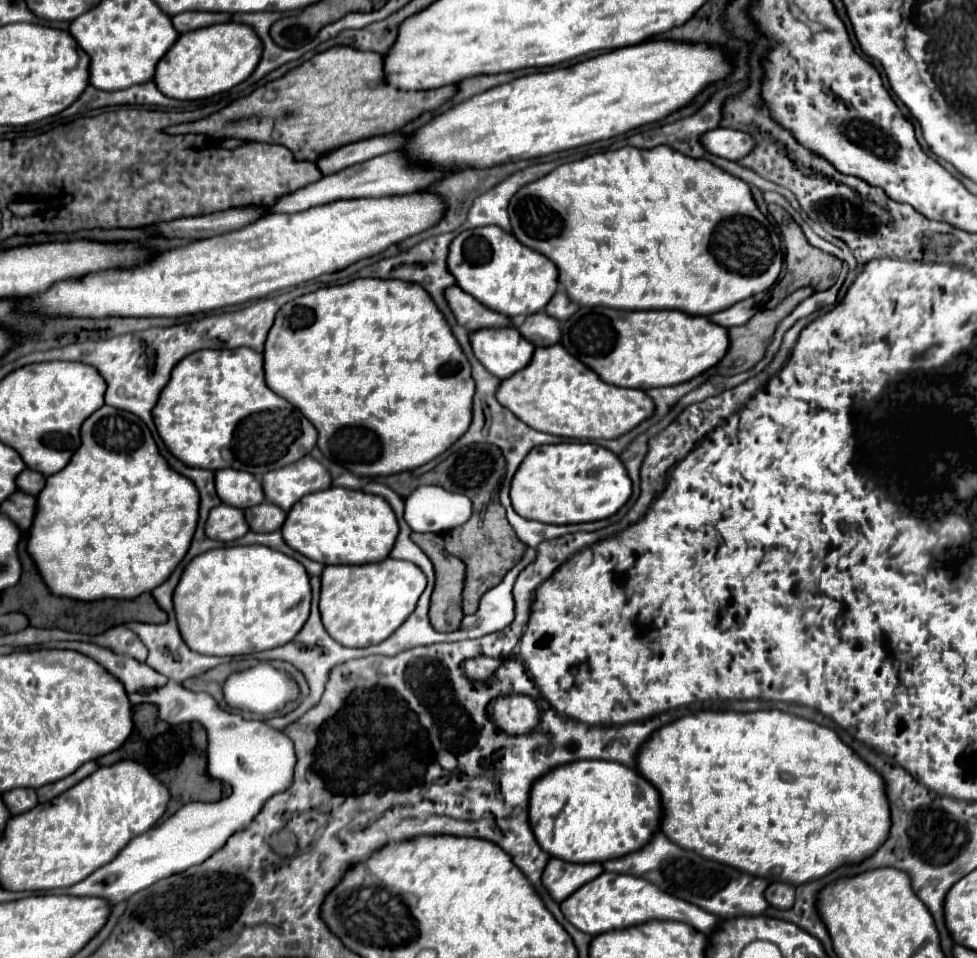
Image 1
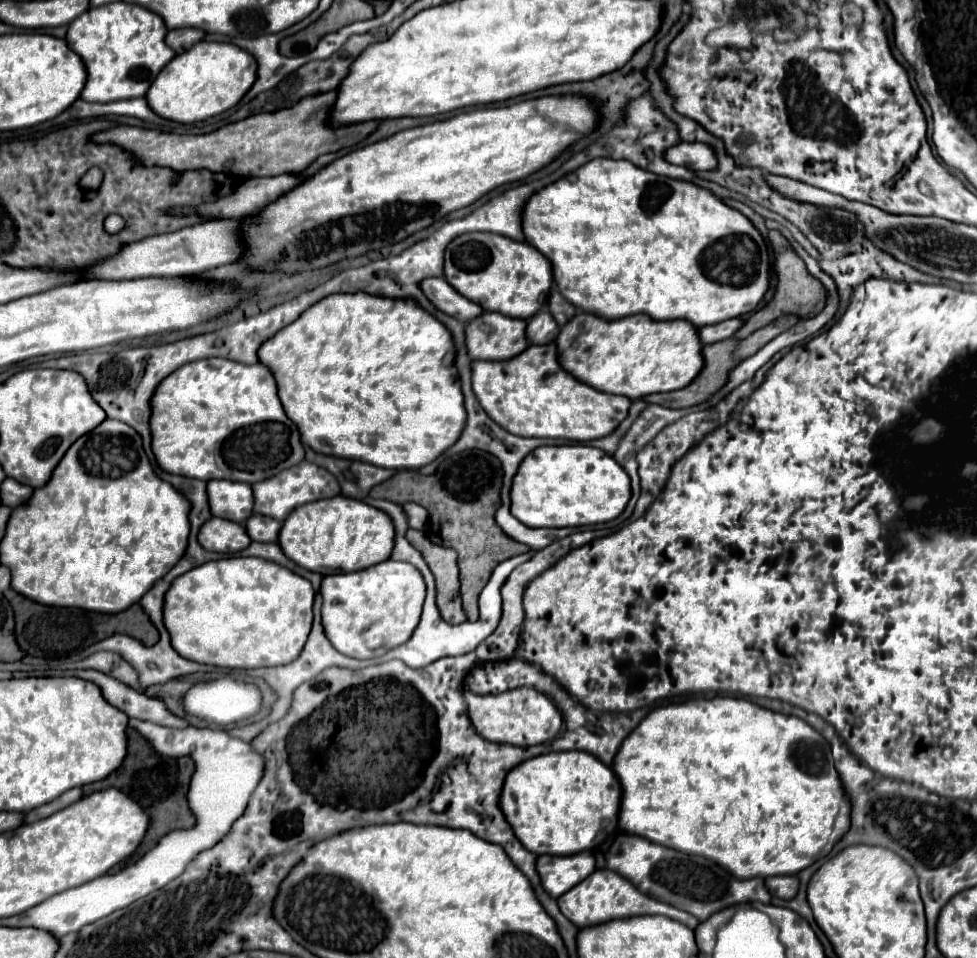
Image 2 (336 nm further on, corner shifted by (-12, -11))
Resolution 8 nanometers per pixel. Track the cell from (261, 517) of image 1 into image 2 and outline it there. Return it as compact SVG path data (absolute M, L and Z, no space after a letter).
M252 515L246 521L246 533L252 541L276 541L278 539L278 531L280 531L282 523L266 517L266 515Z

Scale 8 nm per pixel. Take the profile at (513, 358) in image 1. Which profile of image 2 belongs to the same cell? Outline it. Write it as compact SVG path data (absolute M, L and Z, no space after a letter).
M482 313L464 327L466 347L472 359L504 361L528 347L526 321L502 317L500 313Z

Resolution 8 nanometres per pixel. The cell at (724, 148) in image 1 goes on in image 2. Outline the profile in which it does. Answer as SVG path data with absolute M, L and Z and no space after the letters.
M676 143L674 147L666 149L666 161L674 165L688 167L692 171L706 171L718 165L714 161L714 153L710 153L708 145L698 143Z

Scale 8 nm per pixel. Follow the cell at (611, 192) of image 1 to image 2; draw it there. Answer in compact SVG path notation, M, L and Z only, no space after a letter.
M592 159L590 163L578 167L576 171L564 175L556 183L546 185L544 189L530 195L530 201L526 201L522 209L522 231L530 245L534 245L550 263L554 281L560 289L560 293L582 311L598 313L606 319L622 319L628 315L646 313L654 321L674 321L684 319L690 321L694 327L714 325L726 319L740 317L744 313L750 313L758 307L758 303L764 299L768 291L768 275L770 275L770 261L768 261L768 245L762 241L758 229L736 209L724 205L720 199L710 195L710 191L700 189L686 181L674 181L670 177L658 177L656 173L638 169L630 161L616 161L616 159Z

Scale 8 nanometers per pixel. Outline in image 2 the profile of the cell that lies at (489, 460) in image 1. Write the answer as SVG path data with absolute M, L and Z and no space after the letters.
M462 451L446 457L434 475L420 475L416 471L398 471L388 481L372 487L374 499L386 499L392 503L414 501L430 513L426 535L430 541L442 547L452 547L458 553L460 567L460 593L468 621L478 619L478 593L490 579L494 565L514 555L526 553L530 547L522 545L502 533L494 521L494 513L500 507L502 467L498 459L486 451Z

